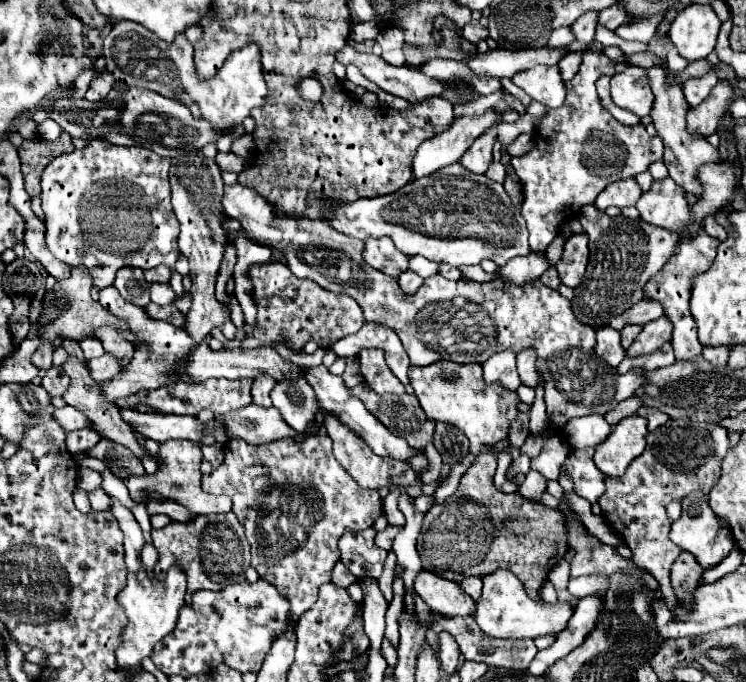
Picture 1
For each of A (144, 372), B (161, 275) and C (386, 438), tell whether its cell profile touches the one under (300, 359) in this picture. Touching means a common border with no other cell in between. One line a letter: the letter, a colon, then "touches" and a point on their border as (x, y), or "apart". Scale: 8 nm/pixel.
A: touches (285, 359)
B: apart
C: touches (314, 366)

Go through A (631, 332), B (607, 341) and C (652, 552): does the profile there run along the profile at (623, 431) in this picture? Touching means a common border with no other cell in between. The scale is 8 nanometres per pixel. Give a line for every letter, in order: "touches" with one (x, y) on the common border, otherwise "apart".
A: apart
B: apart
C: touches (633, 459)

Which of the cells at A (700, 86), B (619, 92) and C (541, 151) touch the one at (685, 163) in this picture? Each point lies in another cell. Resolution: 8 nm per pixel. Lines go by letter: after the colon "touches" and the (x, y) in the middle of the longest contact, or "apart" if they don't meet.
A: touches (684, 96)
B: touches (652, 90)
C: touches (663, 144)

